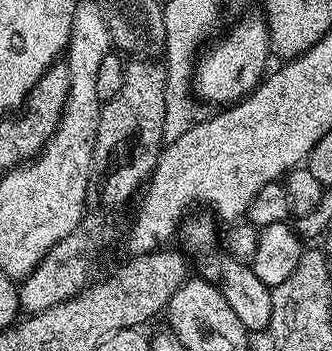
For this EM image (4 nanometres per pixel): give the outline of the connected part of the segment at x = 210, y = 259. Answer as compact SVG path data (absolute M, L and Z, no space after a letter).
M190 214L179 227L179 239L181 235L182 243L180 246L183 248L184 254L189 257L198 254L197 267L201 270L198 271L200 278L214 283L219 289L219 293L223 293L223 297L227 297L227 305L231 305L231 310L235 313L235 317L239 317L246 332L264 332L271 321L271 297L273 296L271 288L263 285L263 281L259 281L259 277L255 277L253 268L248 262L241 262L223 249L219 242L219 233L217 237L216 225L218 226L218 224L208 214L205 214L206 216L192 215Z

